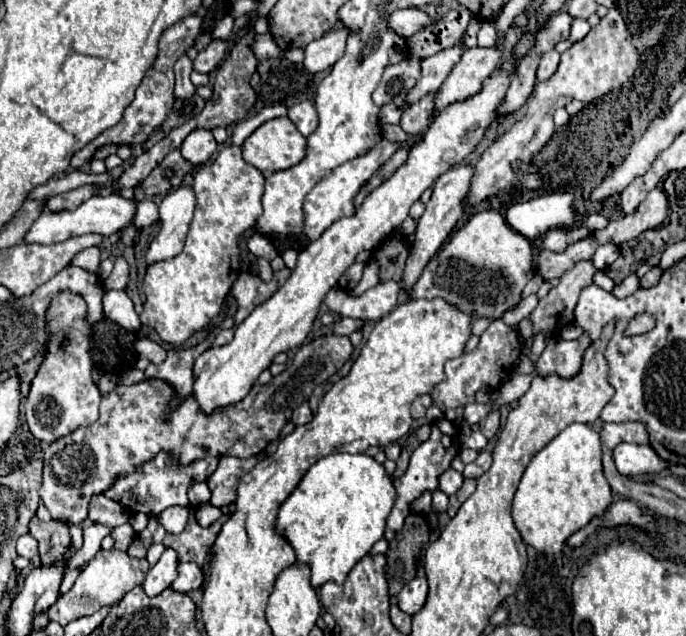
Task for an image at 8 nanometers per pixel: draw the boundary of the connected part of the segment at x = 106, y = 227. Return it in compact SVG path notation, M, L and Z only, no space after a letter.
M111 193L109 197L95 195L95 197L87 199L85 203L81 203L73 211L49 211L49 207L43 205L39 217L35 219L35 223L31 225L31 229L23 237L23 243L51 245L51 243L67 241L71 237L85 235L85 233L99 233L99 235L109 237L109 235L117 233L119 229L123 229L127 223L131 223L133 217L135 217L135 201L127 201L127 199L119 197L117 193Z

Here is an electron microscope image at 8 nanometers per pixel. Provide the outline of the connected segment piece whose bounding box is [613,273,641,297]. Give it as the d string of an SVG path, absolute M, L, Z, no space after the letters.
M633 273L633 275L629 275L623 283L619 283L619 285L615 287L613 295L615 295L615 297L627 297L627 295L635 293L639 287L641 287L641 279Z

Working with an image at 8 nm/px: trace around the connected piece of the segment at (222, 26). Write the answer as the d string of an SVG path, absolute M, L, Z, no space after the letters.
M225 15L213 29L213 39L227 39L231 35L231 29L233 29L233 15Z

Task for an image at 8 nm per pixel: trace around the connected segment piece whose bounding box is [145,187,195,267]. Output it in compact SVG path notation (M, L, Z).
M179 187L161 201L159 205L161 231L151 241L145 253L147 267L165 259L173 259L183 251L193 211L195 211L195 195L189 187Z

